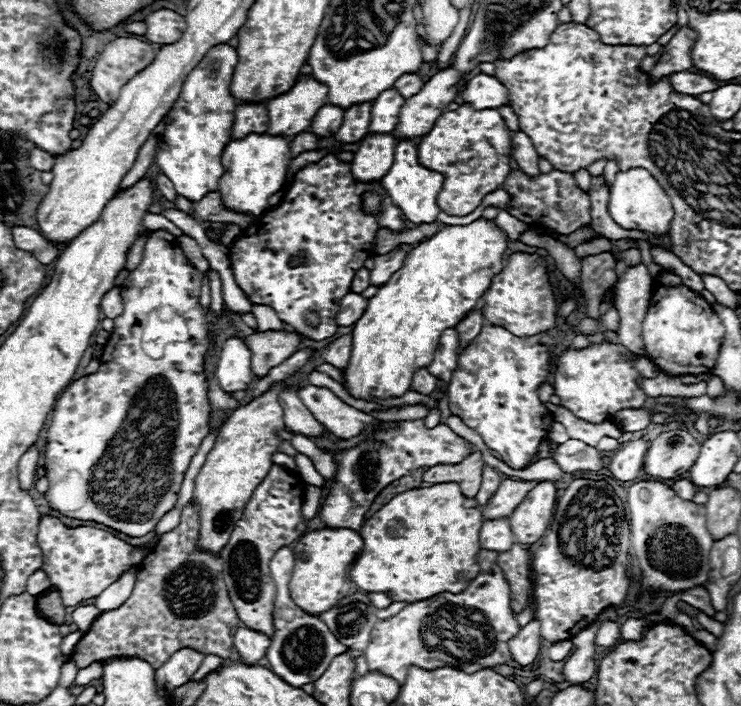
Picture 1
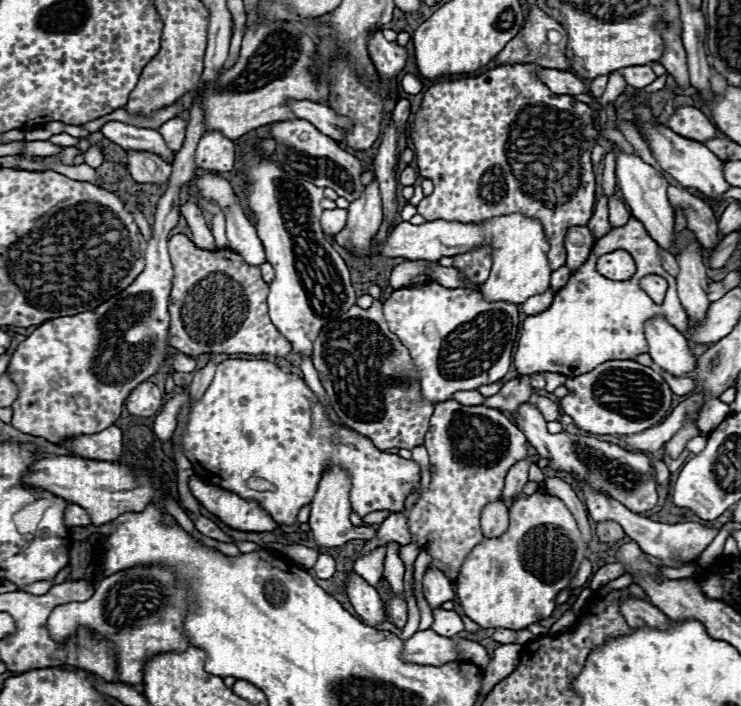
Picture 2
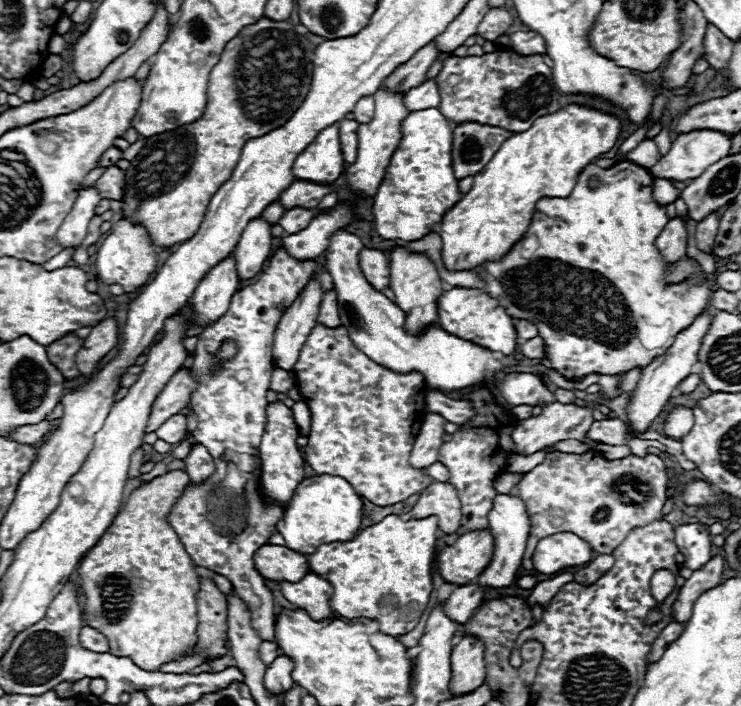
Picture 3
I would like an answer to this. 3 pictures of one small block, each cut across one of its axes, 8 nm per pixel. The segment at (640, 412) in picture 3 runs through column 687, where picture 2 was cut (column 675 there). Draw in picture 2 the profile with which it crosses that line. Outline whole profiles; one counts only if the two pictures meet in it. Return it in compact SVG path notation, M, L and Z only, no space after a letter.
M664 318L646 322L646 340L650 346L648 354L662 372L672 376L686 376L696 368L696 358L688 346L686 336Z

